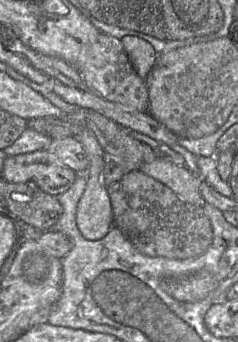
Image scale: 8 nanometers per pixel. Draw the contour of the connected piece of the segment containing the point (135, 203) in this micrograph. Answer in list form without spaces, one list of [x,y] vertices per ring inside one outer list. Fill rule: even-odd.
[[[134,170],[127,172],[115,183],[107,186],[114,225],[118,227],[134,248],[149,257],[166,257],[185,260],[204,254],[213,240],[210,219],[203,207],[182,201],[169,187],[145,173]]]

